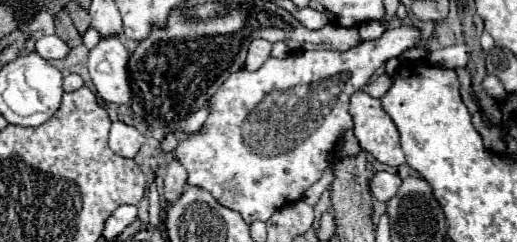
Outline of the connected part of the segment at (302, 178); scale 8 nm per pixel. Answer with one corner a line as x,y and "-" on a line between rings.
398,26
398,28
386,30
378,40
360,42
360,44
356,44
356,46
344,50
344,52
340,52
340,50
292,52
292,54
288,54
288,58
282,58
282,60
280,60
280,58
268,58
268,60
266,60
258,70
254,70
254,72
250,72
250,70
246,70
246,68
234,72
234,74
218,88
218,92
212,96
212,100
210,100
210,116
208,116
208,120
204,122
202,132
190,136
188,140
184,140
184,142
176,148
176,158
178,158
178,162
180,162
180,164
186,168
186,172
188,172
188,184
190,184
190,186
206,188
222,206
240,212
242,218
246,220
246,224
252,224
252,222
256,222
256,220
266,222
266,220
272,216
272,212
276,212
278,208
282,208
282,206
286,206
286,204
290,204
290,202
300,200
300,198
304,196
304,192
306,192
316,180
320,180
324,168
330,164
330,156
332,156
336,144
340,142
340,138
344,136
344,132
346,132
348,128
352,128
352,116
350,116
350,112
348,112
348,100
350,100
350,96
352,96
354,92
362,90
362,88
368,84
370,76
372,76
386,60
398,58
404,50
412,48
414,42
418,40
418,36
420,36
420,32
418,32
414,26

